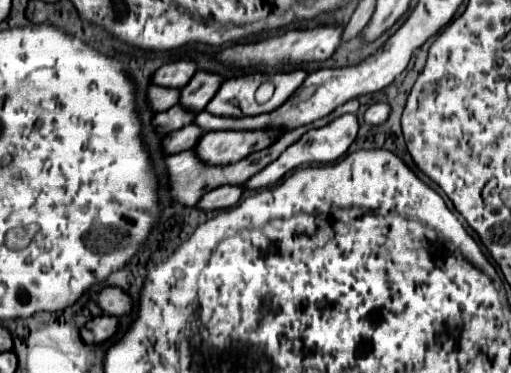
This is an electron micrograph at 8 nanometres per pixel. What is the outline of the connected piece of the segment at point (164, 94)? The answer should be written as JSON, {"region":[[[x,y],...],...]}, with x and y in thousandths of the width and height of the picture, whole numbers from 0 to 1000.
{"region":[[[294,228],[290,244],[286,244],[286,276],[294,282],[294,292],[301,303],[341,287],[348,276],[348,260],[352,260],[352,239],[329,239],[329,233]]]}

